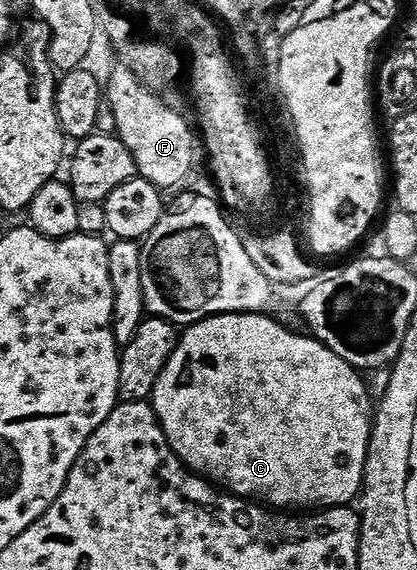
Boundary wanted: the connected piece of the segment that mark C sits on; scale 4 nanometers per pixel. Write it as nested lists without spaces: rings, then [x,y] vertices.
[[[267,312],[223,313],[217,317],[207,317],[206,320],[198,321],[183,330],[180,344],[162,371],[156,388],[152,390],[150,404],[156,411],[157,419],[160,420],[160,428],[168,436],[168,444],[193,473],[227,487],[237,497],[255,499],[280,511],[335,509],[351,506],[352,500],[355,497],[357,500],[364,488],[364,469],[368,466],[368,448],[372,442],[374,401],[372,405],[368,385],[360,377],[363,377],[361,370],[346,363],[346,359],[334,355],[330,347],[326,347],[311,335],[304,336],[287,330],[279,324],[275,316]]]

